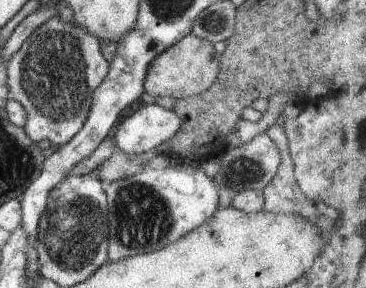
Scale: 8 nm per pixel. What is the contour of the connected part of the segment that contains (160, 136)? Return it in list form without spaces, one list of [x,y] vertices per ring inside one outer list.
[[[143,104],[127,118],[121,118],[111,131],[115,149],[126,154],[154,151],[156,146],[174,136],[180,128],[180,118],[172,109],[156,104]]]

